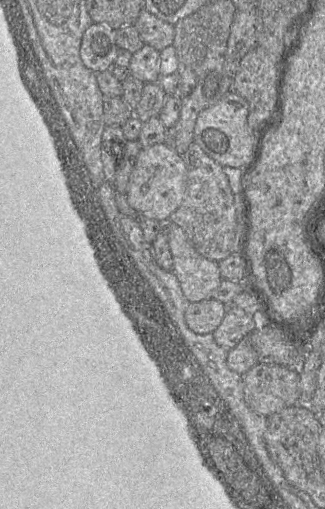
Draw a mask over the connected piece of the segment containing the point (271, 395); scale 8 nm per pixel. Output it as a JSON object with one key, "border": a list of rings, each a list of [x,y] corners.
{"border":[[[258,362],[244,374],[245,400],[265,417],[299,403],[301,395],[298,367]]]}

